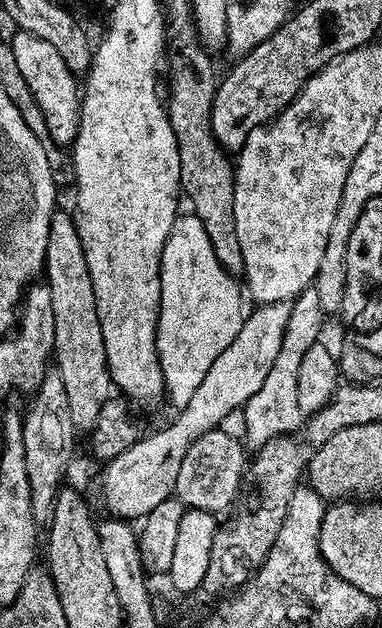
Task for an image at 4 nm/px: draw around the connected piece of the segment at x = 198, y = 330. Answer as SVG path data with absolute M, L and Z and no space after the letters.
M192 213L179 214L175 219L168 241L162 250L162 304L158 322L170 319L170 336L158 336L158 360L166 379L168 399L181 409L192 401L204 373L212 369L212 361L236 341L242 328L244 291L231 272L222 268L208 241L200 217Z

